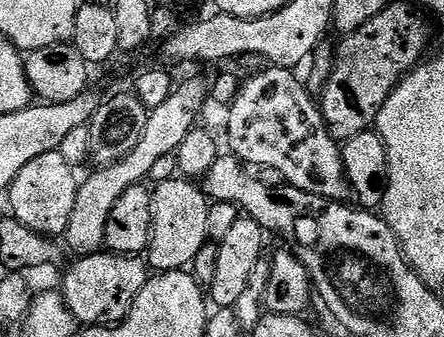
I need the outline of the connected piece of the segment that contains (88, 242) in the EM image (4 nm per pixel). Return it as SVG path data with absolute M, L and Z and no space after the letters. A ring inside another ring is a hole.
M194 77L191 81L186 81L175 88L172 95L168 95L165 103L160 103L160 107L151 109L148 112L148 123L144 123L144 135L140 135L140 143L136 143L136 147L132 147L132 151L128 151L126 157L120 158L119 161L111 161L103 164L103 169L98 169L90 178L83 180L78 186L78 194L76 195L76 204L72 206L72 219L68 219L68 227L64 234L64 245L67 250L70 249L74 255L78 257L86 257L90 253L97 253L106 244L106 228L108 227L108 219L112 215L112 207L116 207L116 199L120 199L120 195L124 195L124 191L128 191L128 187L143 184L149 178L152 166L155 165L163 155L169 153L177 153L180 143L184 143L184 139L188 139L188 135L196 128L194 116L208 105L208 85L200 78Z

